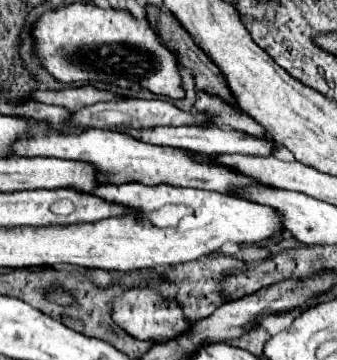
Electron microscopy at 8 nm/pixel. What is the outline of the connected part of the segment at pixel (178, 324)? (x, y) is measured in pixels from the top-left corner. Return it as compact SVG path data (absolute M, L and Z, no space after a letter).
M129 290L121 298L115 298L113 320L133 338L153 342L165 342L169 338L177 338L189 328L189 322L185 320L179 304L173 300L165 300L159 292L153 290Z

